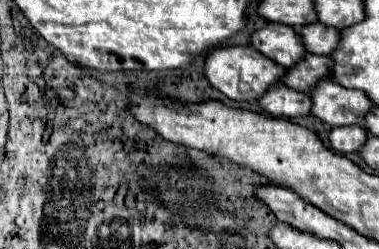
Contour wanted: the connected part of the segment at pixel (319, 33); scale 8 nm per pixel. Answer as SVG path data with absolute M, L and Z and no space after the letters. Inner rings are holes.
M307 24L303 28L297 30L301 40L303 40L303 46L307 52L311 54L331 54L335 44L339 42L339 30L337 28L331 28L331 26L325 26L325 24Z

